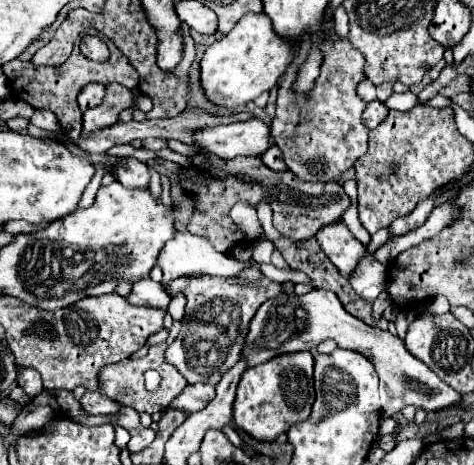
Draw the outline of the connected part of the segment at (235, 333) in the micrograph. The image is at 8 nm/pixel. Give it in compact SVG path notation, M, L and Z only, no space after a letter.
M178 277L172 279L166 285L170 297L176 297L182 293L188 303L186 303L186 315L182 319L182 331L174 339L174 343L166 349L166 361L176 365L176 369L188 379L188 383L208 383L208 385L218 385L222 375L240 361L240 349L244 349L244 337L248 335L248 321L252 321L256 309L266 301L272 299L280 293L280 285L272 283L270 279L262 279L260 285L256 287L240 287L234 277Z

